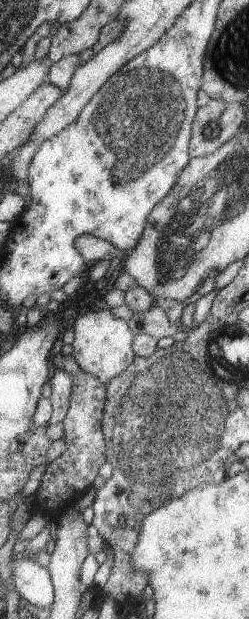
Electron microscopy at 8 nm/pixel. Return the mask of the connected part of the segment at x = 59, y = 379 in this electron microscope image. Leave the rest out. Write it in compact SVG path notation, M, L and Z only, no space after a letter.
M55 369L50 384L52 387L50 399L53 401L54 412L48 426L63 425L70 409L74 386L73 375L69 371Z

